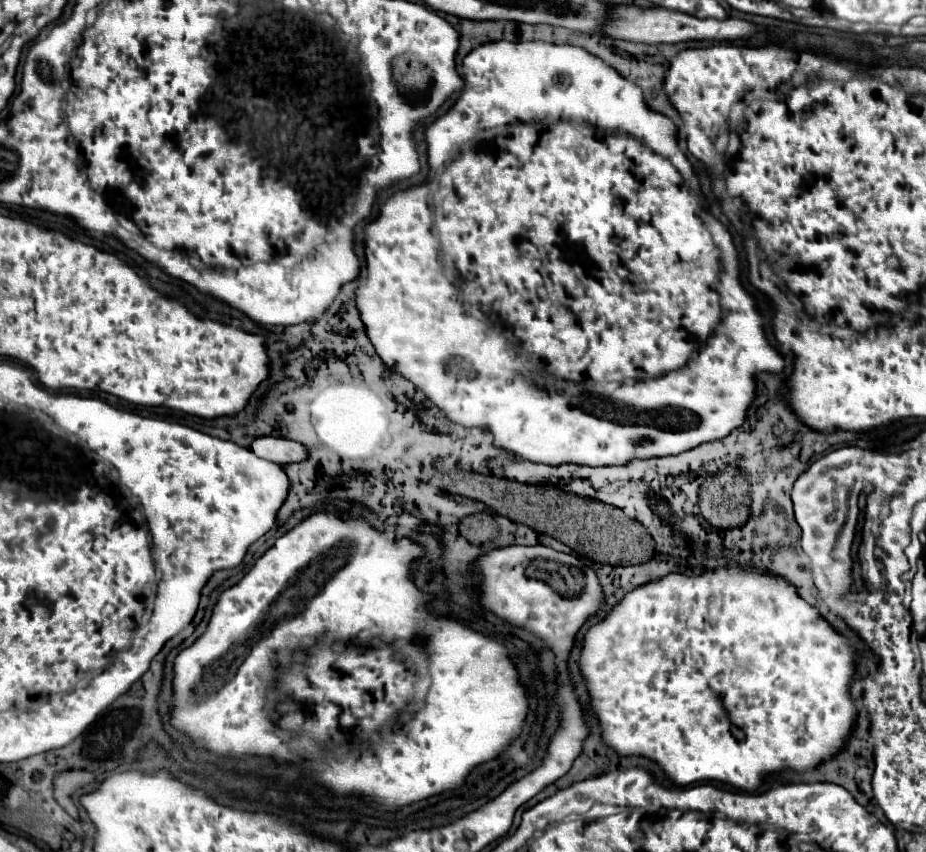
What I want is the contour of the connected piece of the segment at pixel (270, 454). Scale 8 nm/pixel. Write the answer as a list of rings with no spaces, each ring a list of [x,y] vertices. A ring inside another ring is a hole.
[[[257,437],[249,449],[257,457],[263,457],[277,465],[307,459],[307,449],[301,443],[295,443],[295,441],[283,439],[283,437]]]

